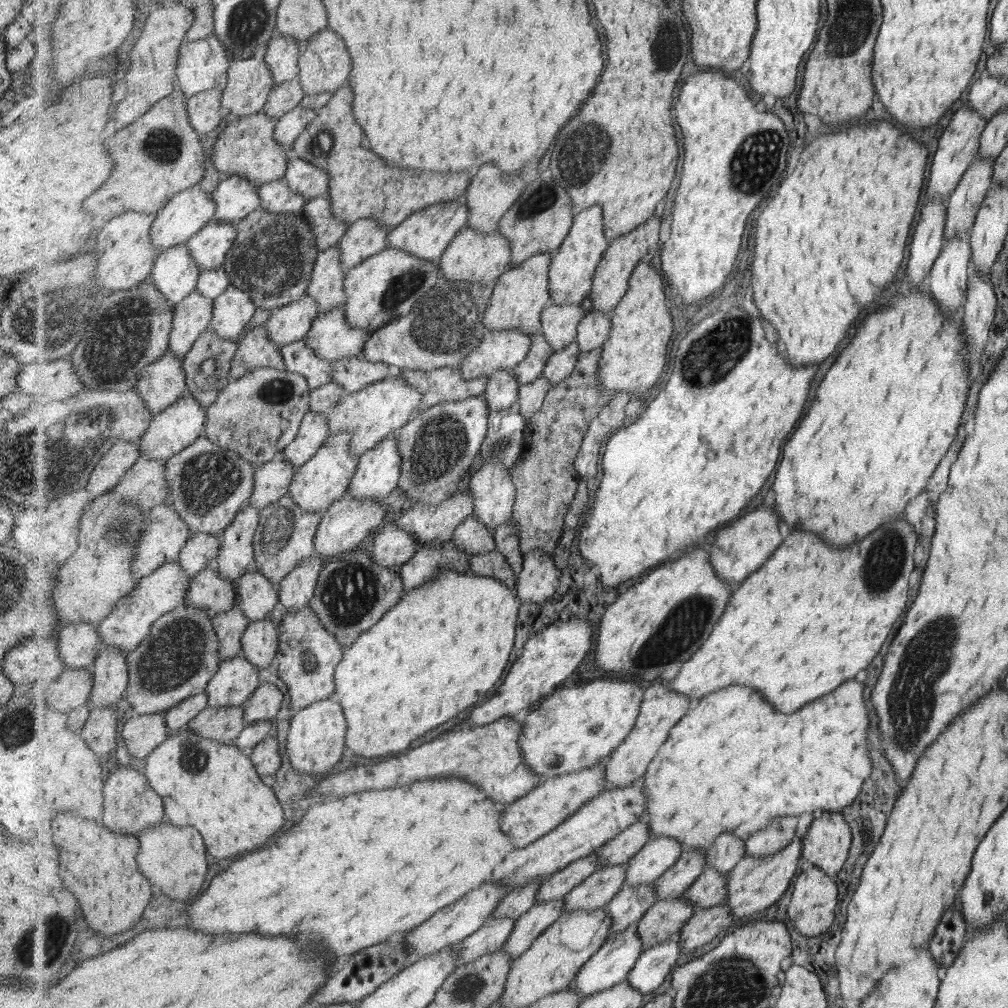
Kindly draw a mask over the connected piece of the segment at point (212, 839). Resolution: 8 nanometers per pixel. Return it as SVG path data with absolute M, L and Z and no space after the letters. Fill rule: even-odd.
M185 725L176 733L169 734L168 739L162 742L147 757L145 766L147 766L147 778L149 782L159 794L163 794L163 800L165 800L165 804L167 804L167 816L169 816L169 820L171 820L175 826L195 826L195 828L205 836L205 842L207 842L209 852L211 852L213 856L217 856L217 858L229 858L229 856L235 856L235 854L241 854L241 852L251 852L251 850L261 848L261 846L263 846L265 842L269 842L269 840L283 828L283 824L285 824L285 812L283 812L283 808L281 808L281 804L279 804L276 792L261 780L260 772L255 768L251 756L247 756L236 744L223 744L212 738L201 736L189 728L188 725Z

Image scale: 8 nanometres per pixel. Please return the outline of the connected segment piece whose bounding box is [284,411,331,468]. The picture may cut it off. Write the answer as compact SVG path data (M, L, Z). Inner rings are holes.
M310 412L303 420L298 437L284 449L284 457L296 468L309 462L331 436L329 422L323 413Z

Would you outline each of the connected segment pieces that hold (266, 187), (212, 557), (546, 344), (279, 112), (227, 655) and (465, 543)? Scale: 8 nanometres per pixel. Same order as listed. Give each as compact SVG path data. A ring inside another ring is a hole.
M285 177L262 184L259 194L261 209L272 213L302 213L309 201L305 195L291 190Z
M195 533L180 550L178 561L191 578L215 563L222 549L220 537L221 535Z
M542 331L533 335L532 339L531 350L527 359L513 370L520 385L531 384L531 382L535 382L537 378L541 377L549 359L555 353L552 344Z
M300 78L279 83L274 87L269 95L267 104L264 106L263 112L277 120L283 118L290 110L306 103L308 96L304 91Z
M235 606L227 612L216 615L213 621L217 638L219 638L222 646L220 648L222 662L243 653L243 635L251 623L250 618L243 612L243 609Z
M470 515L454 531L453 544L471 556L488 553L496 549L497 543L493 532L486 524L478 521L475 515Z

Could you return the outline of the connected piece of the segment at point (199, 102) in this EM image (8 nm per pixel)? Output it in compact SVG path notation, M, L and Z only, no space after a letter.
M214 89L188 96L187 106L190 114L190 123L202 136L222 129L225 116L222 115L223 89Z

